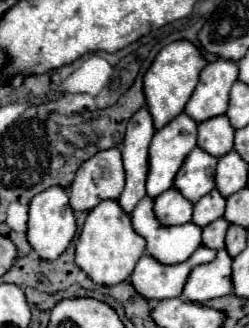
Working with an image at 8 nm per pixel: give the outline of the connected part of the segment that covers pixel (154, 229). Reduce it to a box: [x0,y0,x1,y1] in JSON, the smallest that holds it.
[130,196,202,264]

